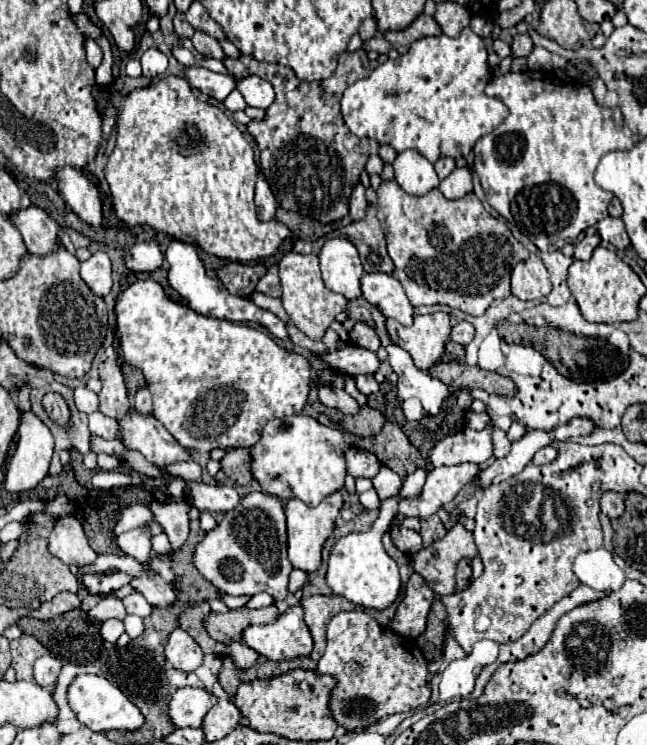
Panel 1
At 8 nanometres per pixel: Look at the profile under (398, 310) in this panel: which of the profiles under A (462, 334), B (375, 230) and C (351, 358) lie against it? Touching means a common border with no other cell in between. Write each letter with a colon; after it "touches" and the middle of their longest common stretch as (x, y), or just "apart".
A: apart
B: touches (378, 273)
C: apart

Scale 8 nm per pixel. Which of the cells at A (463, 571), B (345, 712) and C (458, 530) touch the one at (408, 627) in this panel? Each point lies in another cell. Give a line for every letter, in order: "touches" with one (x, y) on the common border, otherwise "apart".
A: apart
B: touches (401, 635)
C: touches (426, 583)

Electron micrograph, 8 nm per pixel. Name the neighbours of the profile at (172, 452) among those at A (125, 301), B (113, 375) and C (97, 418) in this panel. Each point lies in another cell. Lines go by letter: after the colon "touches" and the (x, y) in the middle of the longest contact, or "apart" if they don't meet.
A: touches (169, 433)
B: touches (125, 415)
C: touches (120, 429)

